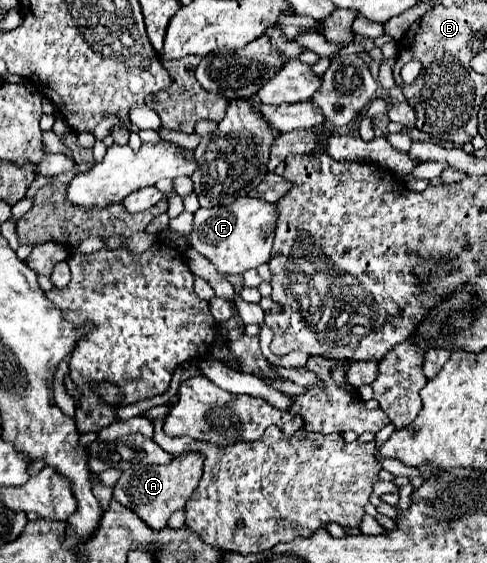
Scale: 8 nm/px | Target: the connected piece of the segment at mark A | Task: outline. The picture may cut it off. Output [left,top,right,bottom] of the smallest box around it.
[113,453,203,531]

